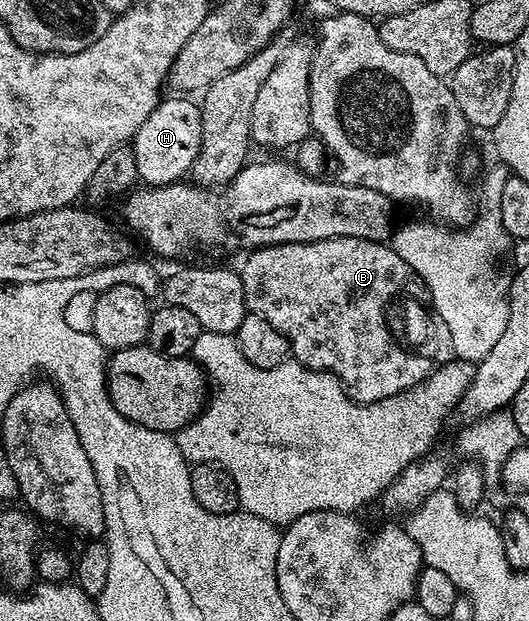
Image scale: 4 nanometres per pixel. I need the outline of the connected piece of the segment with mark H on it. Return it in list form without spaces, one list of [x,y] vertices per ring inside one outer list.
[[[169,95],[150,111],[146,123],[138,127],[130,142],[137,164],[138,178],[145,186],[174,185],[189,176],[194,159],[202,147],[202,115],[200,106],[184,95]]]

